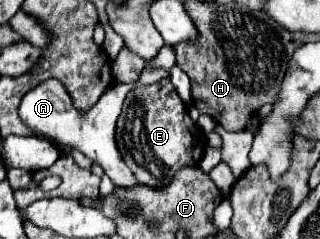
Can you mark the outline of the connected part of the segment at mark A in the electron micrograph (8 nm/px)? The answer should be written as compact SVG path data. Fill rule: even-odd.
M44 80L22 96L18 116L32 130L34 136L46 138L60 152L68 148L80 150L86 158L100 164L106 176L110 176L110 180L116 186L132 186L136 184L136 178L132 176L130 168L124 164L116 146L116 120L120 116L122 102L132 88L134 88L132 84L120 84L120 82L112 84L88 112L78 112L68 90L64 88L64 84L60 84L60 80ZM86 118L88 118L88 124L86 124Z

